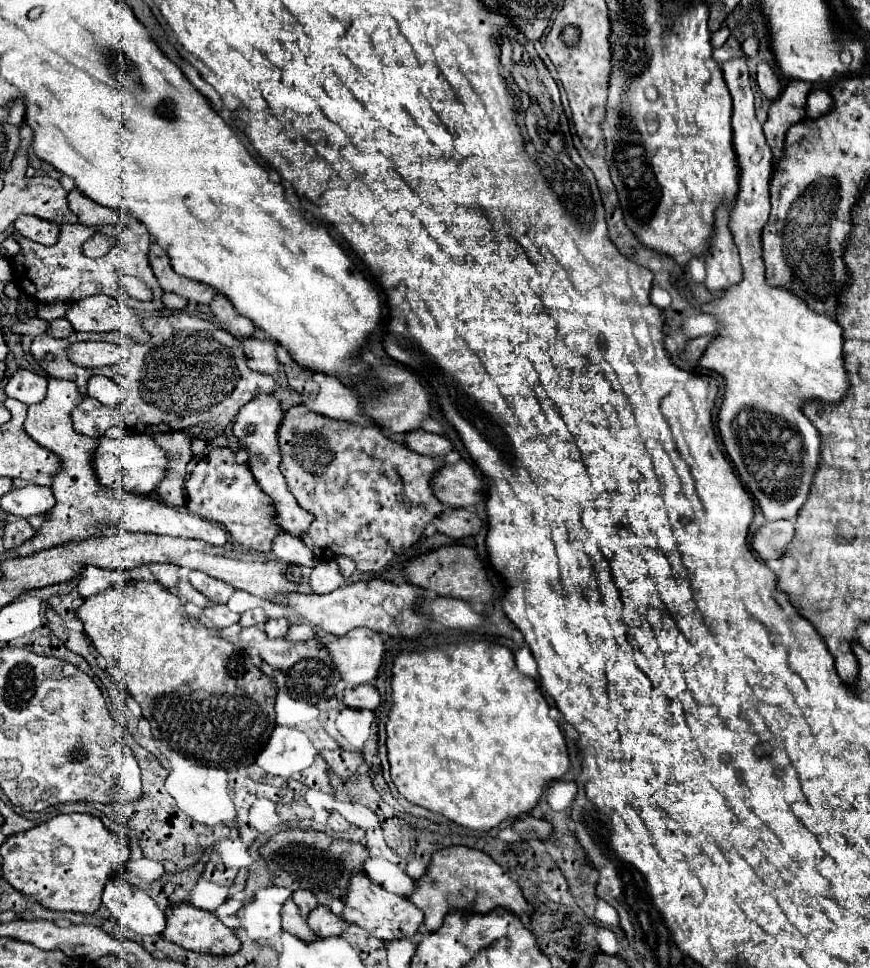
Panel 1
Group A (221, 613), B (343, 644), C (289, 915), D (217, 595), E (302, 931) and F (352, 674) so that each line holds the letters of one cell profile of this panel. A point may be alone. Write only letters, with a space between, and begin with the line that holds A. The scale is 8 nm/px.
A
B F
C E
D

